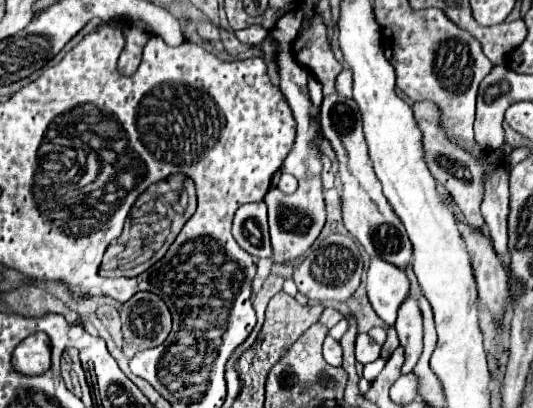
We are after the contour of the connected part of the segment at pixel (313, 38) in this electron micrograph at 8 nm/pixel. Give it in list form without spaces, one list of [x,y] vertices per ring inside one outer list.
[[[314,16],[310,28],[293,43],[293,54],[324,86],[324,96],[336,92],[334,80],[342,66],[336,62],[326,38],[326,28],[320,16]]]

